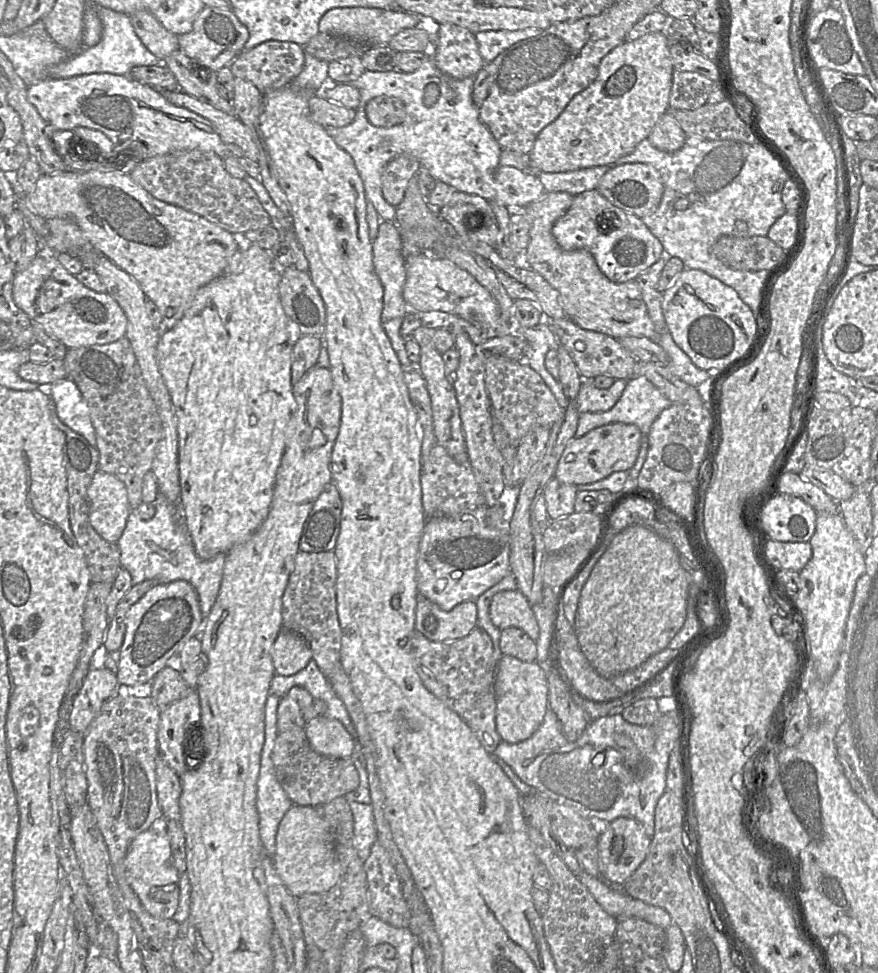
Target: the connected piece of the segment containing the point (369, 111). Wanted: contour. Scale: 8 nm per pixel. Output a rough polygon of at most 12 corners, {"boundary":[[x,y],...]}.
{"boundary":[[385,95],[369,100],[365,113],[384,128],[402,123],[403,101]]}

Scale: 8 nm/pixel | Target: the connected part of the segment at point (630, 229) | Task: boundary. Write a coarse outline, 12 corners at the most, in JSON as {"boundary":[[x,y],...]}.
{"boundary":[[597,189],[574,196],[552,234],[589,251],[616,283],[666,255],[641,218]]}

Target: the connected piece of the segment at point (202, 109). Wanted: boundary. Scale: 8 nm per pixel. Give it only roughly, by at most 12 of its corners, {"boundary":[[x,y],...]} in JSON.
{"boundary":[[159,89],[171,104],[208,119],[226,145],[258,161],[250,130],[227,114],[181,90]]}

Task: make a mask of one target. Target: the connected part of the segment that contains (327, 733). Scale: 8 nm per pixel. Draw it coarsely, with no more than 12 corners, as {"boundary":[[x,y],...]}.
{"boundary":[[325,715],[307,722],[307,740],[320,755],[352,758],[357,741]]}

